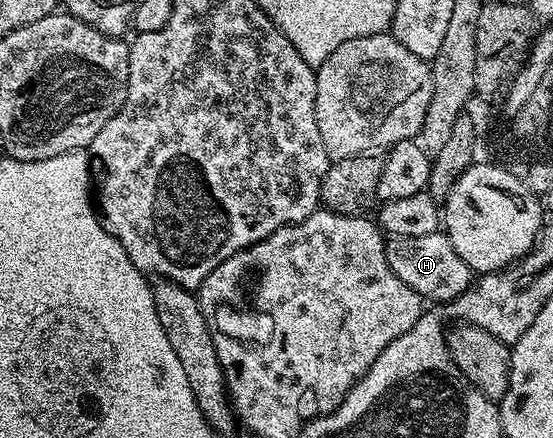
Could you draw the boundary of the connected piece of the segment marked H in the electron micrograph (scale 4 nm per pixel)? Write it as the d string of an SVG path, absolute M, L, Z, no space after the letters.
M442 231L417 237L388 237L384 243L386 263L421 299L455 302L474 280L472 268L454 251L450 239Z

